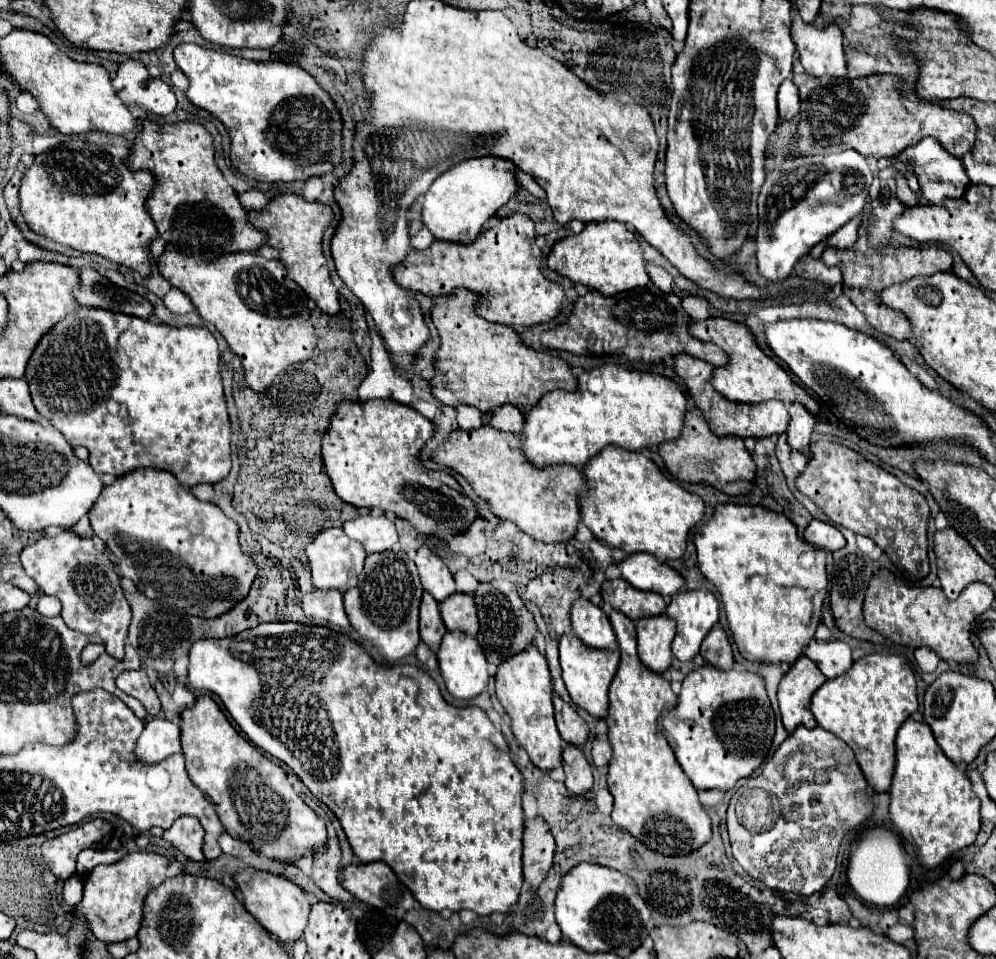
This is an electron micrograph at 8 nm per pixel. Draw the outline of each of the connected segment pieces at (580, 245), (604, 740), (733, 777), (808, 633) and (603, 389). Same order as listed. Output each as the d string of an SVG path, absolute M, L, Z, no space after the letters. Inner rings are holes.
M614 220L586 224L580 234L558 240L548 256L548 266L558 274L568 276L572 282L598 290L604 296L614 296L650 282L644 252L636 234L630 232L622 222Z
M598 720L596 722L596 738L592 742L592 760L594 760L594 766L602 768L602 766L608 766L610 758L612 758L612 744L608 740L608 724L606 720Z
M708 664L692 670L682 682L678 706L662 718L662 732L696 790L730 790L740 778L752 776L772 746L774 710L764 680L752 672L722 672Z
M736 504L718 506L714 516L702 526L702 532L696 534L694 544L702 574L720 592L728 626L740 654L752 662L794 664L804 654L804 648L814 640L816 634L816 630L810 628L814 616L812 596L822 596L828 586L826 550L816 548L806 540L800 540L796 534L796 526L792 526L792 522L788 522L788 518L784 518L782 514L776 514L762 506Z
M604 364L586 370L578 376L578 380L580 388L576 392L556 390L552 394L544 394L544 398L540 398L540 402L526 414L526 426L522 432L524 454L538 468L552 464L572 464L582 468L592 456L596 456L610 444L630 452L642 452L658 448L662 442L676 440L682 434L688 410L688 396L678 382L654 372L638 372L618 364Z

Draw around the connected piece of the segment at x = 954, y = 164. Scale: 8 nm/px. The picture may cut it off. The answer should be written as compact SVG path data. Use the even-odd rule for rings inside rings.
M922 138L916 146L908 148L902 156L900 156L900 162L902 166L912 172L918 182L920 182L920 192L922 196L932 202L932 204L942 204L944 200L948 198L960 198L960 194L964 194L966 186L970 184L966 172L964 172L964 166L962 166L962 160L958 158L952 158L944 148L942 144L936 140L936 138Z

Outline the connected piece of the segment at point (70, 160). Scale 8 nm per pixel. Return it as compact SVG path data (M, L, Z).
M70 140L60 146L38 154L34 166L24 172L20 186L20 210L32 232L42 234L54 242L72 246L80 252L94 252L102 258L136 270L140 276L150 274L150 244L158 238L154 220L146 210L146 200L156 188L156 178L150 172L136 172L126 166L124 160L114 158L96 144Z

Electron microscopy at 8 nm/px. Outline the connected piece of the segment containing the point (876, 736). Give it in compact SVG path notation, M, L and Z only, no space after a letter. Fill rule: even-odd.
M868 654L854 662L848 674L824 682L812 696L812 714L816 722L840 736L856 756L866 782L876 792L888 792L894 774L896 754L894 738L904 720L918 710L916 676L904 656Z

